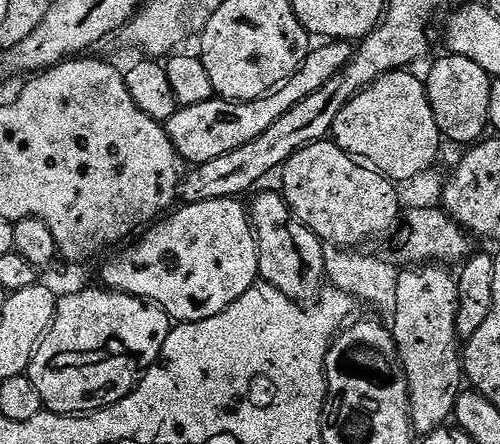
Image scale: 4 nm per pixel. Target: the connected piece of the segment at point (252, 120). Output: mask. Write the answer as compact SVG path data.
M325 41L320 47L309 49L306 60L288 77L283 86L276 87L271 94L253 102L228 102L225 98L213 96L210 101L193 106L182 106L166 123L166 129L174 148L185 163L195 164L214 160L214 156L226 156L226 152L234 152L234 148L242 148L242 144L250 144L250 140L258 140L270 124L282 120L294 104L306 100L306 96L314 96L326 80L330 80L345 64L352 59L354 46L351 42Z

